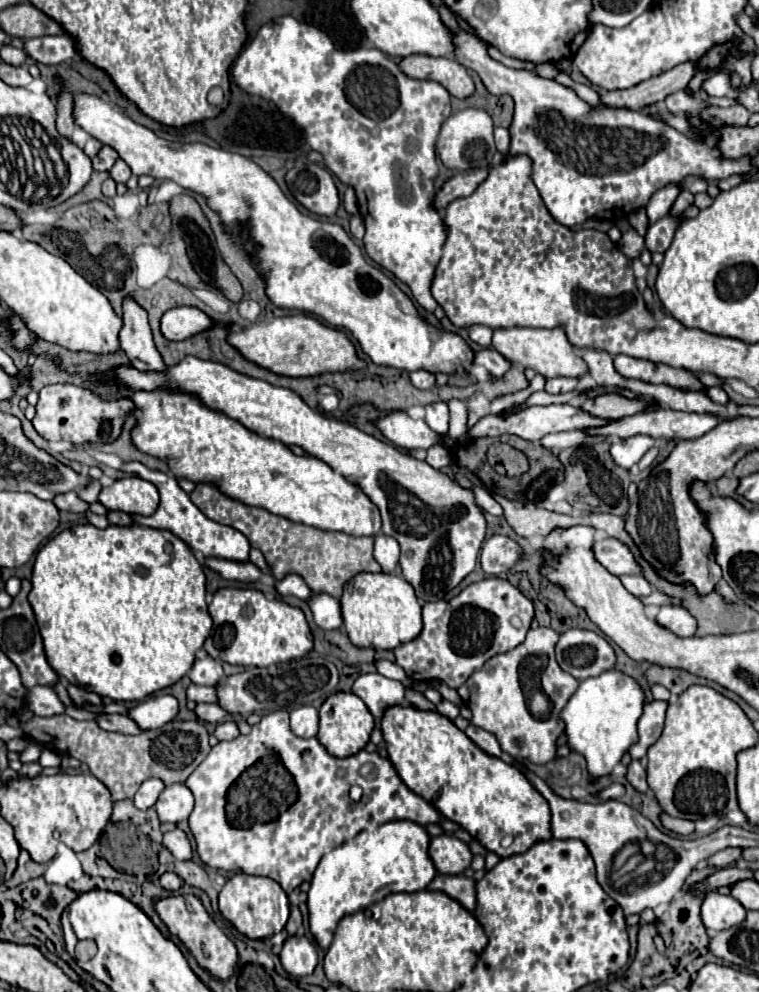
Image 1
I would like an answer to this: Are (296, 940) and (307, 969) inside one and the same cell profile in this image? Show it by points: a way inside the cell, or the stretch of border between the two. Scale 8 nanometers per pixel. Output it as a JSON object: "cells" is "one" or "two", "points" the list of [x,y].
{"cells":"one","points":[[302,968]]}

